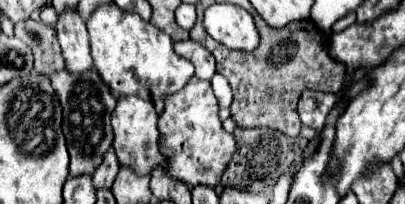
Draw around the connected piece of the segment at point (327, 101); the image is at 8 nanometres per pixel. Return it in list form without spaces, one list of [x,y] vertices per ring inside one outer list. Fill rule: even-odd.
[[[304,90],[300,100],[298,100],[298,116],[300,122],[314,128],[316,132],[320,132],[326,124],[326,118],[330,114],[330,110],[336,106],[336,96],[328,94],[328,92],[312,92],[312,90]]]

